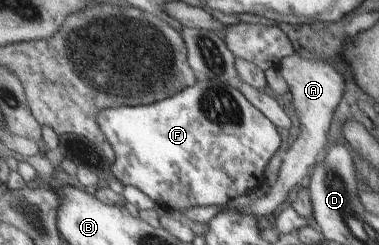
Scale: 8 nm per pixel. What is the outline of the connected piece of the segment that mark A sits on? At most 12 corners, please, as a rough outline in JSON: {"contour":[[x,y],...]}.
{"contour":[[295,52],[280,60],[300,120],[264,198],[180,211],[209,223],[220,211],[275,215],[328,148],[343,77]]}

